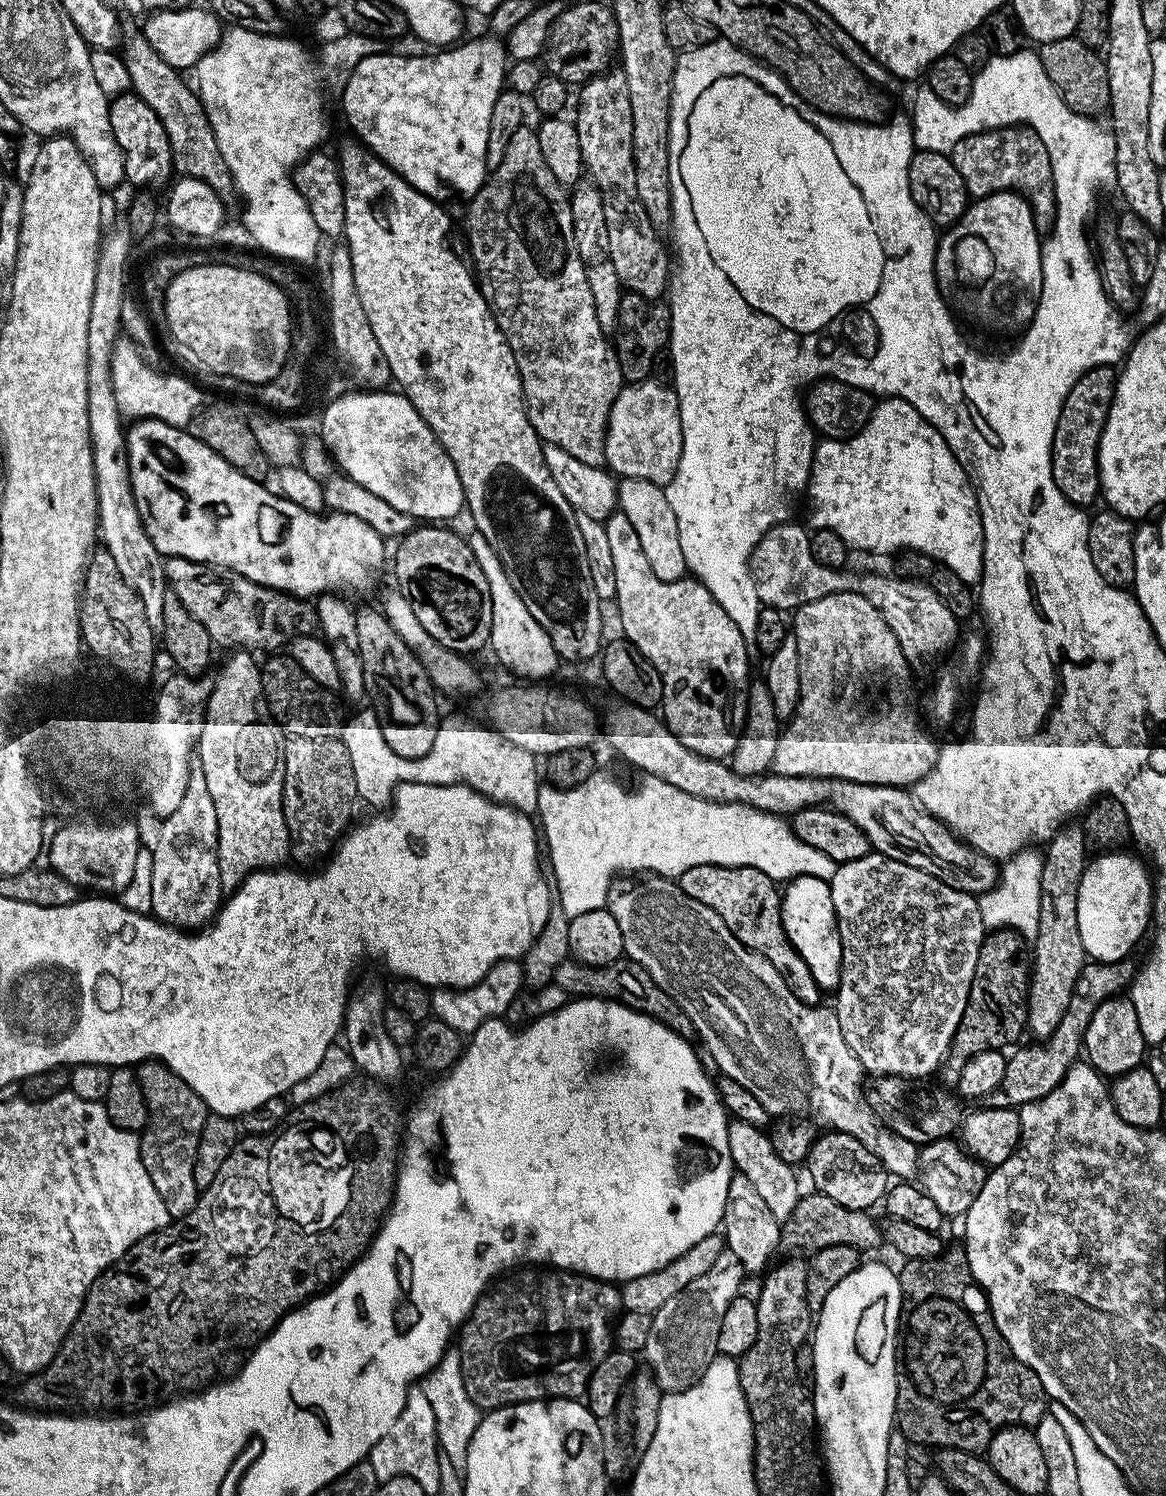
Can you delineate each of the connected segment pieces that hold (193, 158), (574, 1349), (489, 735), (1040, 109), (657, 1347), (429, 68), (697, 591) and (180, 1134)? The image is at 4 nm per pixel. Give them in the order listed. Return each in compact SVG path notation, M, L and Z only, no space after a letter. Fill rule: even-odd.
M121 19L119 21L119 35L122 37L122 57L126 70L130 74L132 83L131 91L141 96L158 114L162 126L166 130L166 138L170 142L170 154L172 155L173 169L181 177L189 176L195 180L206 182L220 195L220 199L228 202L234 196L232 175L222 158L222 150L218 150L218 138L216 131L212 129L212 123L208 117L208 111L204 109L204 101L194 91L193 85L183 80L181 73L171 68L168 63L150 46L150 42L144 37L143 31L132 20Z
M528 1266L497 1279L458 1332L466 1394L481 1410L535 1400L580 1400L588 1391L590 1374L594 1374L598 1362L613 1351L614 1325L621 1312L620 1288L594 1276L551 1266Z
M371 707L362 709L342 728L342 739L346 750L350 750L350 762L354 765L357 797L361 801L387 801L397 784L464 784L496 804L504 804L525 814L535 813L542 787L537 757L522 750L522 746L514 746L514 742L502 738L491 727L481 724L441 719L430 754L417 760L403 760L390 750L380 729L380 717Z
M1023 48L1012 55L992 55L986 66L975 73L970 98L964 105L945 104L927 84L921 85L912 104L913 145L919 151L951 155L955 145L975 133L995 128L1023 126L1042 139L1050 156L1052 177L1056 183L1056 219L1073 220L1072 228L1077 237L1089 235L1088 219L1096 208L1096 195L1100 188L1115 185L1114 138L1091 116L1079 116L1069 110L1066 102L1050 82L1042 66L1039 53ZM1080 124L1080 140L1072 140L1072 128ZM1077 184L1084 192L1071 192L1068 187Z
M725 1250L706 1274L701 1274L682 1294L674 1294L662 1310L652 1315L650 1338L646 1341L642 1356L648 1359L647 1367L661 1393L681 1392L694 1386L706 1374L706 1366L714 1362L718 1354L718 1330L722 1317L736 1296L741 1295L740 1283L746 1279L742 1262L732 1252Z
M480 36L477 40L467 40L455 46L445 47L443 50L433 51L436 52L433 56L391 56L388 52L382 53L383 51L367 56L347 73L348 81L344 84L344 116L348 119L349 126L356 131L355 139L370 149L384 164L389 164L403 180L410 182L410 186L414 186L419 192L437 202L449 202L448 200L454 199L455 196L471 198L484 185L486 173L489 171L486 162L486 138L490 134L490 114L494 114L494 102L505 87L506 69L510 64L509 53L503 39L495 40L492 36Z
M619 510L613 512L607 520L603 521L603 525L606 530L606 538L610 538L610 555L614 557L614 582L616 583L614 607L620 611L620 628L624 631L621 633L623 639L629 640L635 648L642 650L642 654L646 654L646 658L650 658L654 670L658 670L658 674L662 678L662 694L664 695L662 719L664 723L676 735L678 742L682 742L682 746L694 750L694 754L702 754L706 758L714 760L724 760L731 757L740 738L740 731L744 728L744 710L748 707L748 685L750 683L750 675L748 676L749 641L744 639L744 635L738 630L738 626L734 626L734 622L730 622L730 614L726 614L726 610L722 610L722 606L718 606L718 602L714 602L714 594L710 594L710 590L706 590L706 586L702 586L699 580L685 578L674 582L662 582L662 578L658 578L654 574L654 570L650 570L650 562L646 562L646 554L642 554L642 542L638 542L638 534L634 534L634 526L630 526L630 518L626 518L624 512Z
M145 1060L136 1068L136 1077L142 1086L142 1094L146 1094L146 1110L148 1124L139 1133L140 1153L146 1166L146 1174L150 1174L150 1182L154 1182L154 1190L162 1202L166 1202L169 1217L182 1218L192 1212L198 1199L198 1189L194 1182L194 1158L198 1154L198 1138L202 1126L210 1115L208 1108L174 1074L172 1068L161 1064L159 1060Z

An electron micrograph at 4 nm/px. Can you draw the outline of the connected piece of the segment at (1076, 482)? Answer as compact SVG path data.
M1111 364L1086 370L1074 382L1070 394L1066 394L1062 414L1058 414L1052 443L1052 473L1058 490L1062 490L1073 506L1089 506L1100 496L1100 439L1114 402L1117 375L1117 369Z

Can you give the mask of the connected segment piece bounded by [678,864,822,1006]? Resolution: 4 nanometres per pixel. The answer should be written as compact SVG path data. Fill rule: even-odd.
M690 866L679 878L680 889L690 898L702 902L702 906L710 906L722 922L736 933L738 942L742 942L753 952L762 954L774 967L784 974L786 986L803 1004L813 1006L821 1003L822 990L814 982L814 974L810 974L810 966L802 962L798 950L790 942L784 929L780 902L781 889L777 881L770 879L762 870L753 868L727 868L726 866Z

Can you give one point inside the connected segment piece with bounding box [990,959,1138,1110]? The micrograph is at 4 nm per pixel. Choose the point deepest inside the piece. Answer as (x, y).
(1033, 1071)

